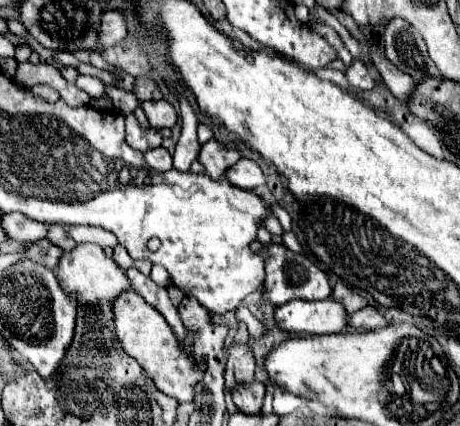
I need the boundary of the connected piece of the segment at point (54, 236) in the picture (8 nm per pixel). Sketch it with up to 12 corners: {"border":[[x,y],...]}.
{"border":[[52,224],[47,238],[63,251],[77,243],[68,235],[67,226]]}

